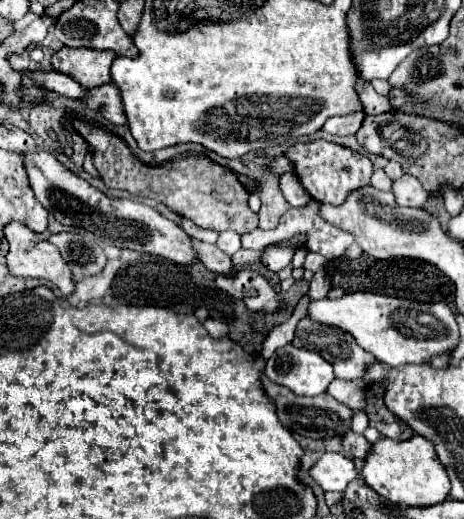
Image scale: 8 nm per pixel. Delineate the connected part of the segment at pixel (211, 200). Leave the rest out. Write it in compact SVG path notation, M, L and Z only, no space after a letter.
M75 120L73 126L93 148L93 164L99 170L105 186L121 188L121 190L127 190L129 194L163 202L167 208L193 220L201 228L209 228L217 232L233 230L243 236L259 226L259 216L251 212L251 208L247 206L247 198L249 198L247 190L239 184L233 172L215 164L213 160L201 158L201 156L189 156L189 158L165 162L163 166L145 166L131 154L129 146L121 138L115 138L113 134L101 128L89 126L87 122Z

